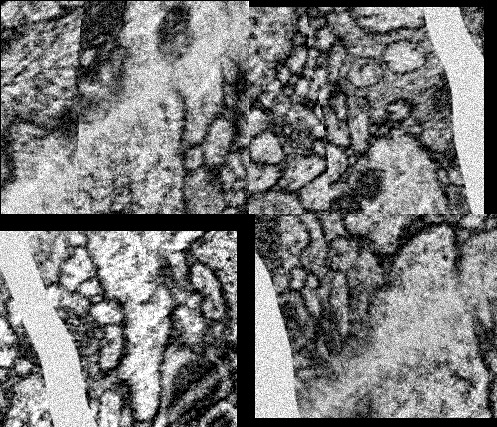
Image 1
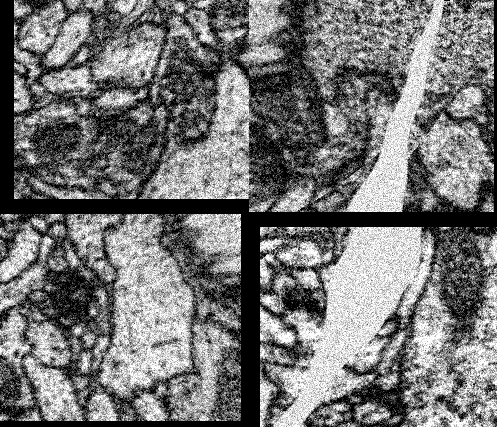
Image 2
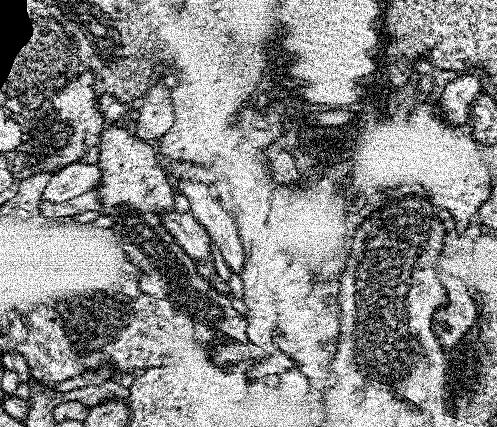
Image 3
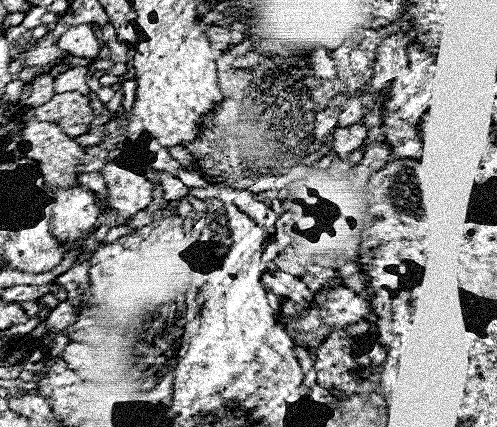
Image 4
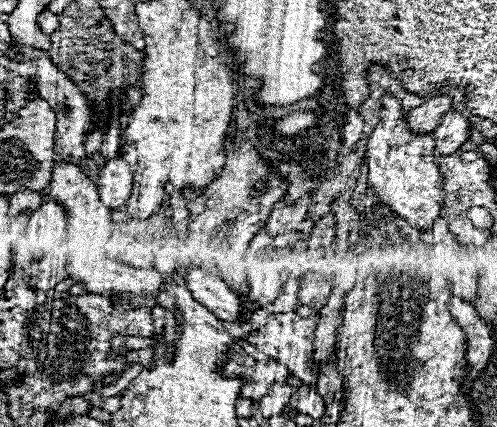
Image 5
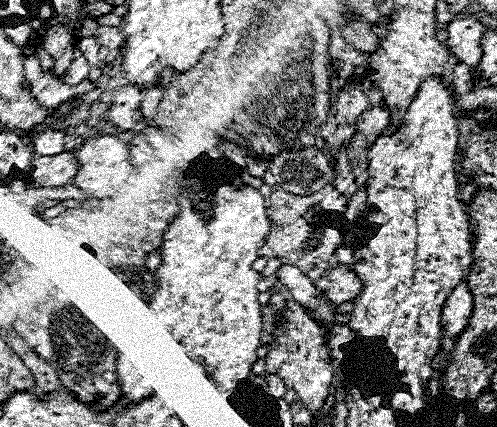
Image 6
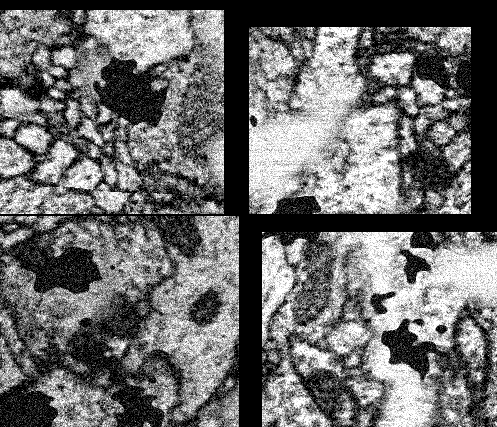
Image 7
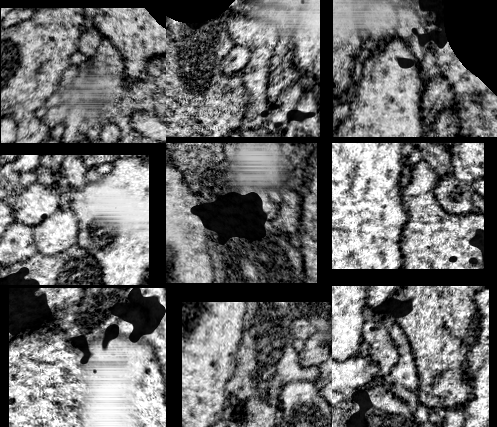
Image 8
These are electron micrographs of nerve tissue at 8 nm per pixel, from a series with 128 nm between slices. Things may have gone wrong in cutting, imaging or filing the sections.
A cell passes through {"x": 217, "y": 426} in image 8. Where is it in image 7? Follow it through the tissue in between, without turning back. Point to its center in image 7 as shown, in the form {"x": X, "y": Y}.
{"x": 208, "y": 421}

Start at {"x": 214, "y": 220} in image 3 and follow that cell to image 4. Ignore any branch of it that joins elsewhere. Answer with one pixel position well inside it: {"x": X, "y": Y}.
{"x": 279, "y": 283}

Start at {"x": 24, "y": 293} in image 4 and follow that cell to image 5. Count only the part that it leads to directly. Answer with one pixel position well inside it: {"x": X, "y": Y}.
{"x": 100, "y": 277}

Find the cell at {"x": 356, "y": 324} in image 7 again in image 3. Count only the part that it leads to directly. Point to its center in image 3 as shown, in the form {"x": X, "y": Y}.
{"x": 133, "y": 185}

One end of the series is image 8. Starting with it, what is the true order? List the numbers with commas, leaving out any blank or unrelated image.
8, 1, 7, 6, 4, 2, 5, 3

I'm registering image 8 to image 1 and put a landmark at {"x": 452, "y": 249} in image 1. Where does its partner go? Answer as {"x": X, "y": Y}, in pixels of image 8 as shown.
{"x": 402, "y": 98}

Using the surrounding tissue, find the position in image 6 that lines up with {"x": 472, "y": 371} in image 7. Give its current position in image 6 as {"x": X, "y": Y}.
{"x": 448, "y": 342}

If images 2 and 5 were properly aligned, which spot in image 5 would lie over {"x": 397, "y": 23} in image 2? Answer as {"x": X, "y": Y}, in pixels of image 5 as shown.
{"x": 430, "y": 4}

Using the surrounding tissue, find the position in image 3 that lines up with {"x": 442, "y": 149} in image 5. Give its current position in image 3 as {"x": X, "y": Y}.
{"x": 486, "y": 129}

